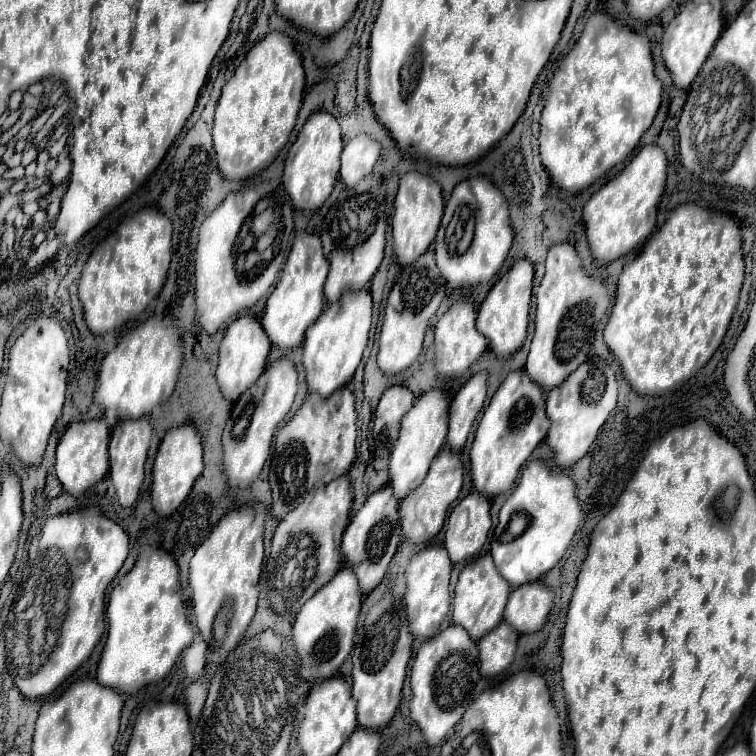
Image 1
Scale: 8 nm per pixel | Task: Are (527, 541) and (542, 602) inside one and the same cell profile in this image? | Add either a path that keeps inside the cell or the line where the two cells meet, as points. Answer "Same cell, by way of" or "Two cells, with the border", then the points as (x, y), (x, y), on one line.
Two cells, with the border (512, 588), (516, 589), (518, 586), (523, 586), (524, 584), (530, 582), (541, 581)

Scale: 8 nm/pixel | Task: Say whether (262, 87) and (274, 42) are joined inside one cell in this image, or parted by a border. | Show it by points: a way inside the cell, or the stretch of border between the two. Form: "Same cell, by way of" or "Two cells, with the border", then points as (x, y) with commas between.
Same cell, by way of (269, 55)

